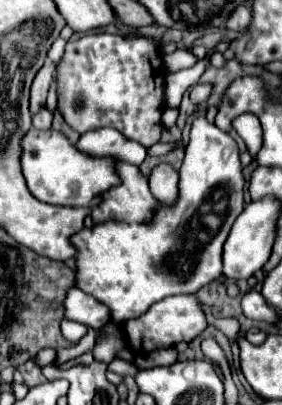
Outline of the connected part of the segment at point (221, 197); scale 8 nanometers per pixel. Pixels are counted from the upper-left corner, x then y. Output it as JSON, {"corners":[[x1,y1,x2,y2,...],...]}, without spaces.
{"corners":[[196,118,192,122,190,142,180,168,178,198,174,206,160,202,162,206,154,210,150,222,138,226,132,226,126,220,110,220,94,224,94,228,82,228,70,236,70,244,76,248,76,286,110,306,110,318,114,324,142,316,154,302,166,296,196,294,202,286,222,276,222,244,244,208,242,188,244,178,236,142,206,118]]}

